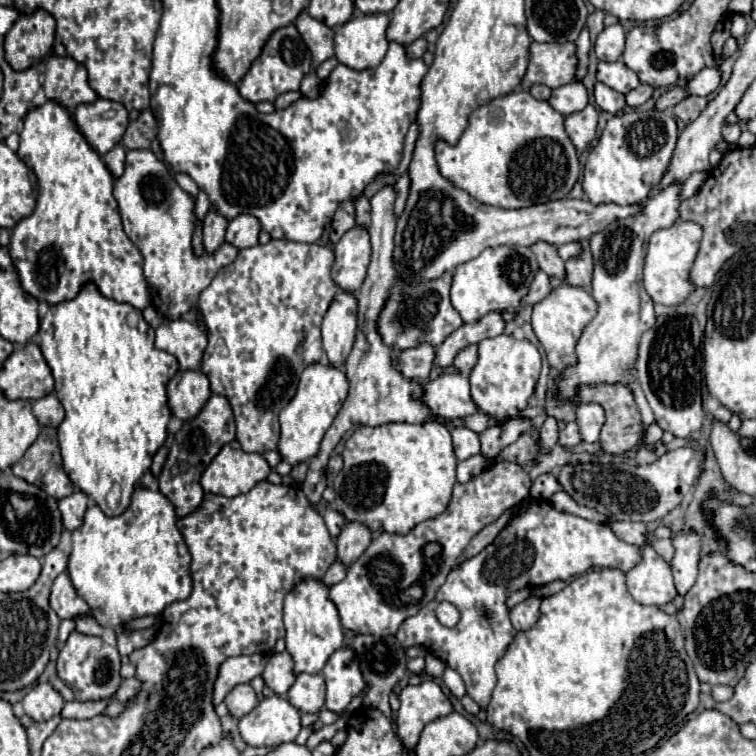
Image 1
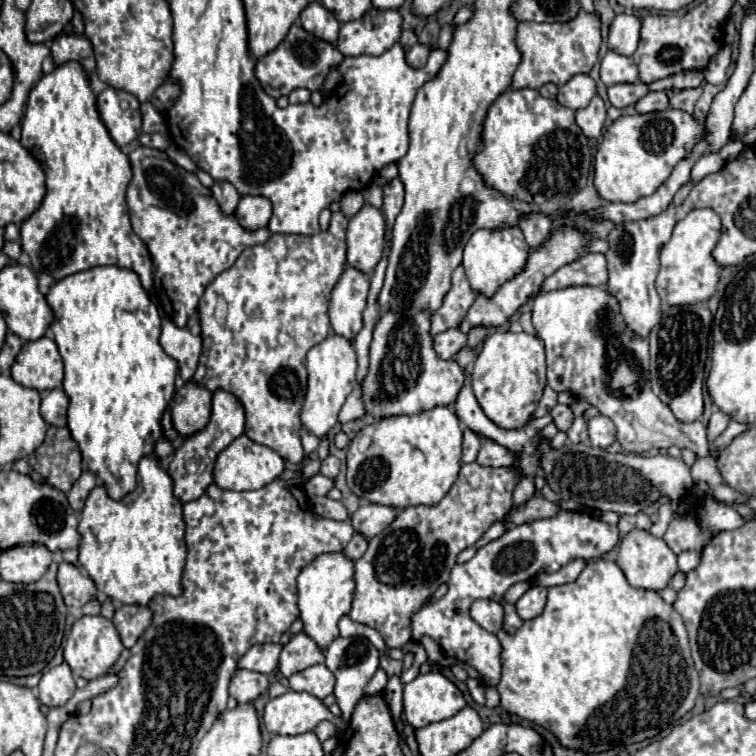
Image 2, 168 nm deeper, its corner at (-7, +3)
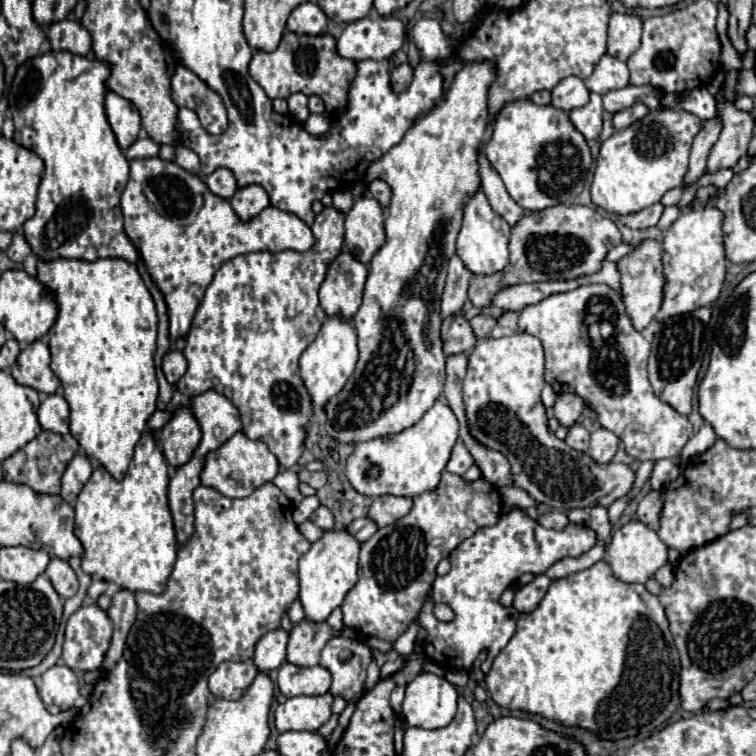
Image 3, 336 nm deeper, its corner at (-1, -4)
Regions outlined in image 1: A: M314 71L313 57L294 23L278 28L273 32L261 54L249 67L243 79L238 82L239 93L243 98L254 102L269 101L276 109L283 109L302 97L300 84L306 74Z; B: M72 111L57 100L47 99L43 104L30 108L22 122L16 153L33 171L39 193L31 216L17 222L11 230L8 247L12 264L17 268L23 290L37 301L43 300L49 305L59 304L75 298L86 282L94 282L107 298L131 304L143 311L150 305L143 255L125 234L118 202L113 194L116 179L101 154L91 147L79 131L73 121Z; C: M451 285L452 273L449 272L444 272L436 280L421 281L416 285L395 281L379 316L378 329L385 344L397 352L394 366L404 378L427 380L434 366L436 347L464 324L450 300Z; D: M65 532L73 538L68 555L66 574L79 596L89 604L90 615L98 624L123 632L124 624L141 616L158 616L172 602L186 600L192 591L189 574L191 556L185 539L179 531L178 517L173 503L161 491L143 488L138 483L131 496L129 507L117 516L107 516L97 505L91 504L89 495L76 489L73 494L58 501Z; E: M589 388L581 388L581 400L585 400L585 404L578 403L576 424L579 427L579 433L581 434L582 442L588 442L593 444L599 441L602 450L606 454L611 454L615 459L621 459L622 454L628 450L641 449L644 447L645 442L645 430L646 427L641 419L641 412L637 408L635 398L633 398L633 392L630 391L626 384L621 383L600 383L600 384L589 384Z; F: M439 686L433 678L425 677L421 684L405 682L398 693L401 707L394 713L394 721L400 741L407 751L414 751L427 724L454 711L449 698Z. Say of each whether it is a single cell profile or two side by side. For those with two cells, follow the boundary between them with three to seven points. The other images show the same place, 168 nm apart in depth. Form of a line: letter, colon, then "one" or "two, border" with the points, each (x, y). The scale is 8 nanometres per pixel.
A: two, border (299, 91), (292, 90), (281, 93), (274, 102)
B: one
C: two, border (435, 347), (430, 343), (423, 342), (397, 352)
D: two, border (90, 503), (84, 512), (80, 526), (70, 534)
E: two, border (586, 403), (597, 403), (604, 412), (604, 421), (599, 431), (599, 440)
F: one

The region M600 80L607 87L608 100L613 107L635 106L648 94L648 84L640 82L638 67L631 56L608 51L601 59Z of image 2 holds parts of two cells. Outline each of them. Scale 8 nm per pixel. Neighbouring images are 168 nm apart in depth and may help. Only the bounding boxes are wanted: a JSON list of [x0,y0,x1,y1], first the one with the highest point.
[[599,50,640,86],[607,83,648,109]]

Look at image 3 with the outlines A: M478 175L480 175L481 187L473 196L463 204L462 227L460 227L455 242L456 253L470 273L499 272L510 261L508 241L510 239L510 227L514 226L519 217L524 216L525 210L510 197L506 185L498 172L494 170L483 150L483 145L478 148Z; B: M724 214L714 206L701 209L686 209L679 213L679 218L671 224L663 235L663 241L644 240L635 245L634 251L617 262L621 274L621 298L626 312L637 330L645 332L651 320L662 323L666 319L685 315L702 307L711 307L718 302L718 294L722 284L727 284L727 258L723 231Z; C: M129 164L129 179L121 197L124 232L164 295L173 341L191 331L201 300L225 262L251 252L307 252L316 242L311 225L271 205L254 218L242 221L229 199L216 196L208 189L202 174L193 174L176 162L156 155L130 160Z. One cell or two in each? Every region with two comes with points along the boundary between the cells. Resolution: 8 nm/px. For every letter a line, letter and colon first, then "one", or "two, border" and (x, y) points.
A: two, border (482, 187), (482, 191), (491, 207), (510, 226)
B: two, border (661, 242), (663, 276), (666, 282), (662, 290), (663, 300), (654, 316), (655, 318)
C: one

